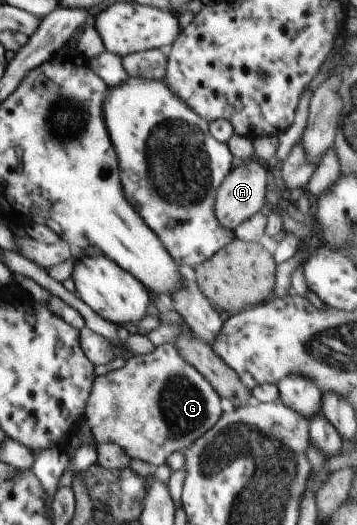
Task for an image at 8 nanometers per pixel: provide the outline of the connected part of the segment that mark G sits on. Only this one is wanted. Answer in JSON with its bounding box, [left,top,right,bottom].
[84,342,223,467]

